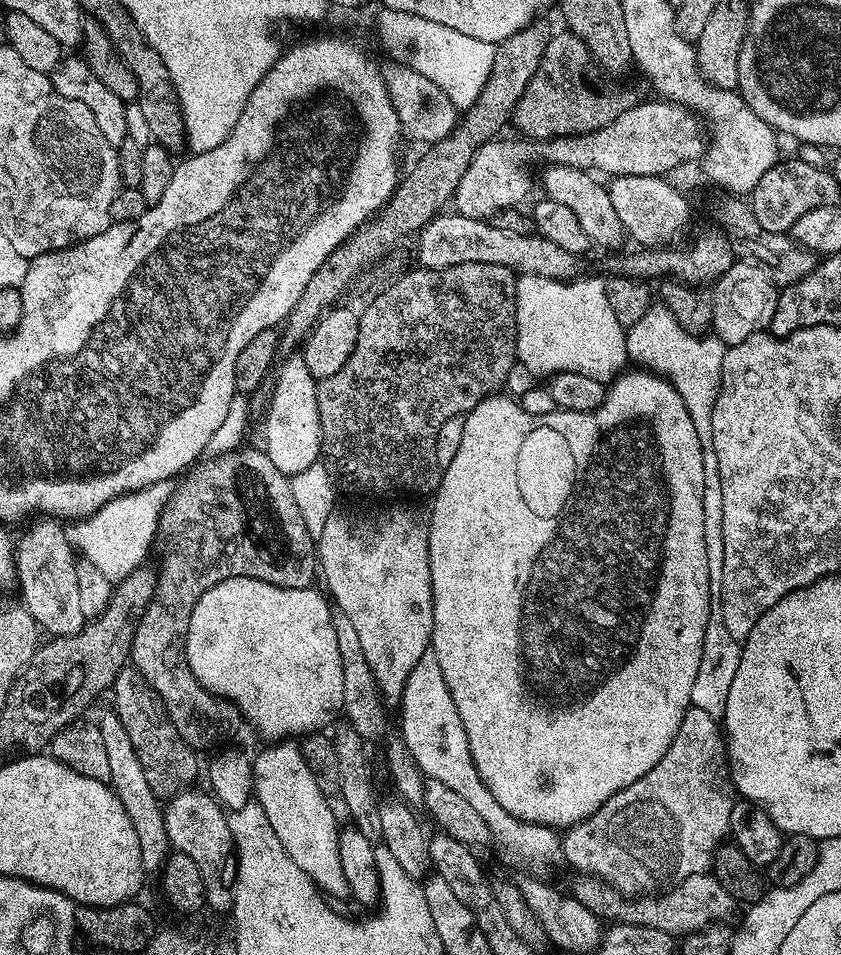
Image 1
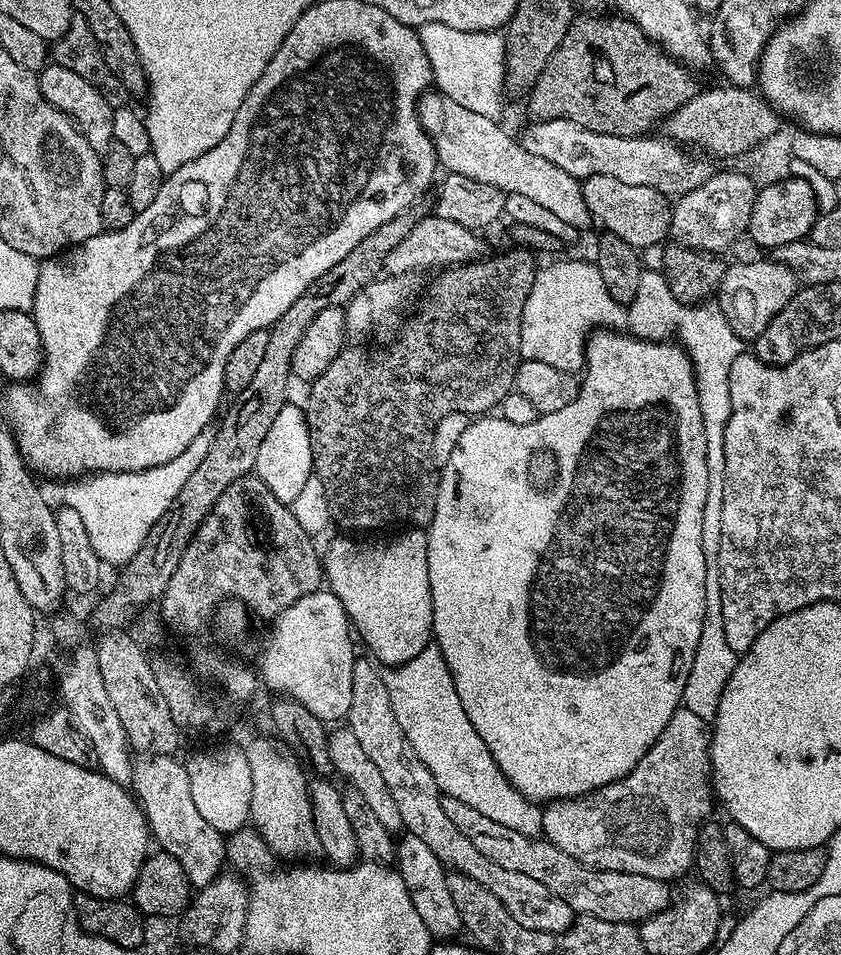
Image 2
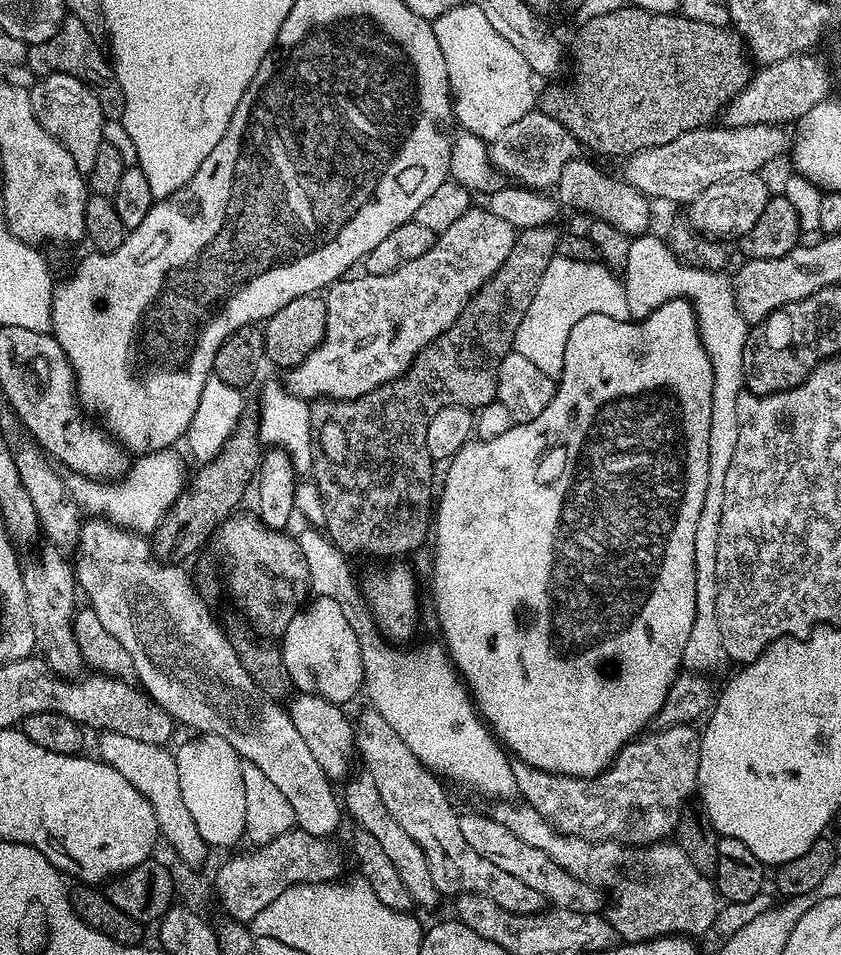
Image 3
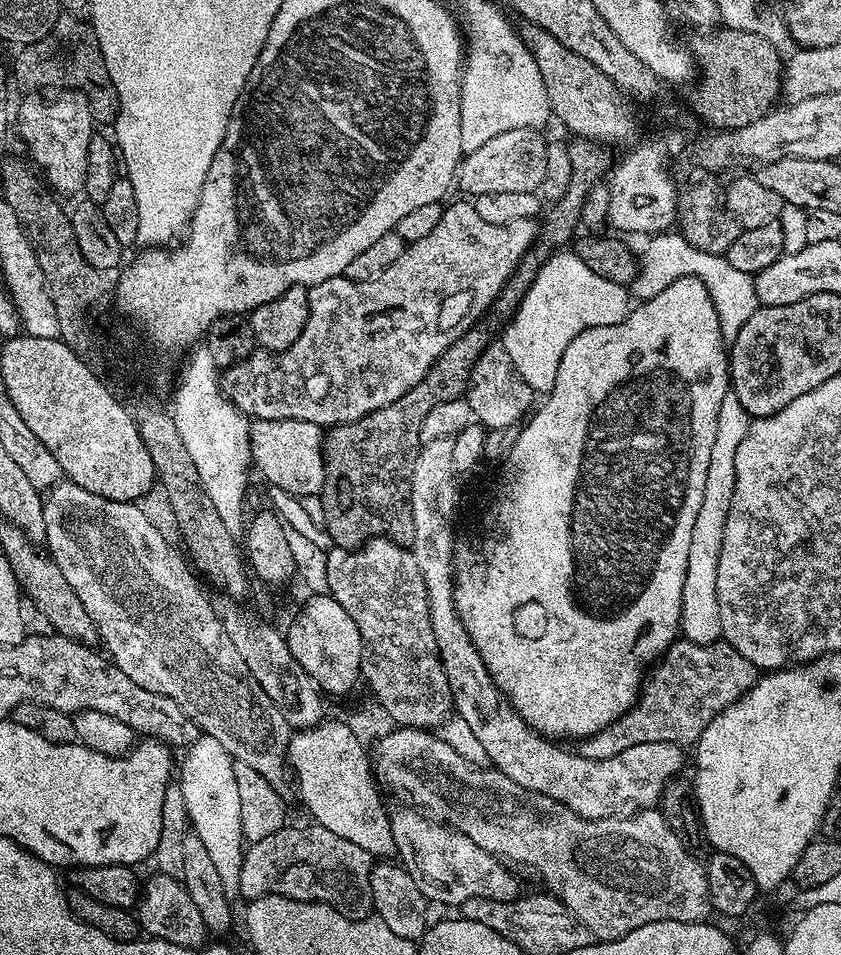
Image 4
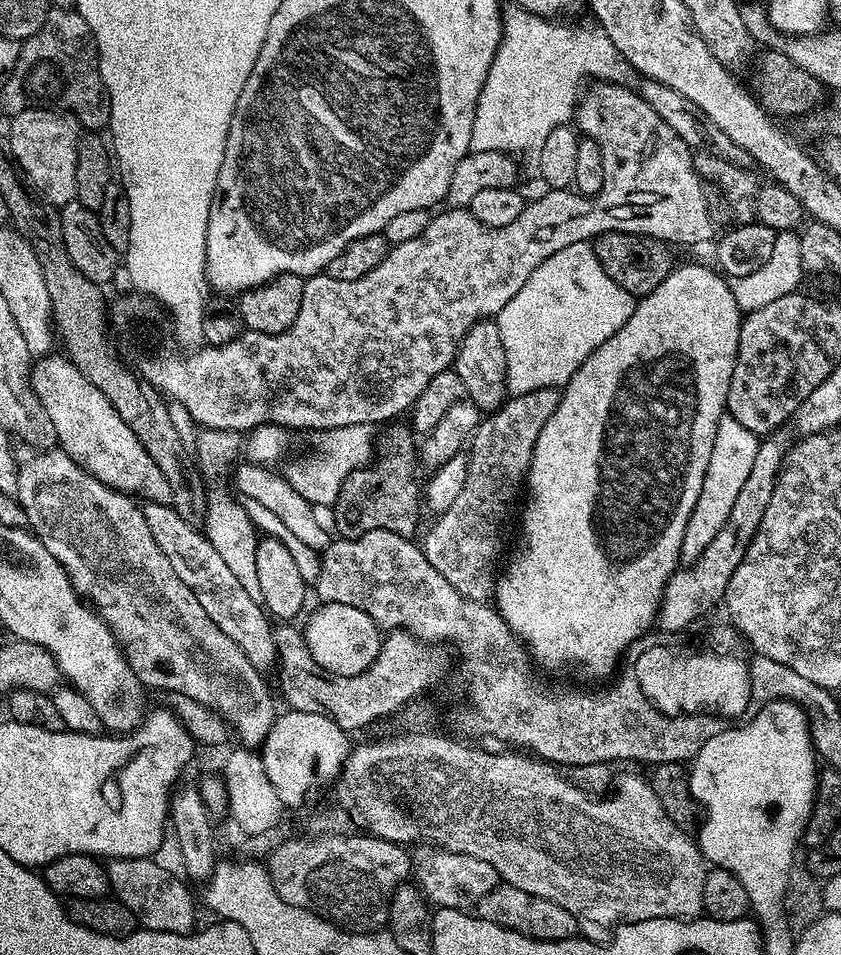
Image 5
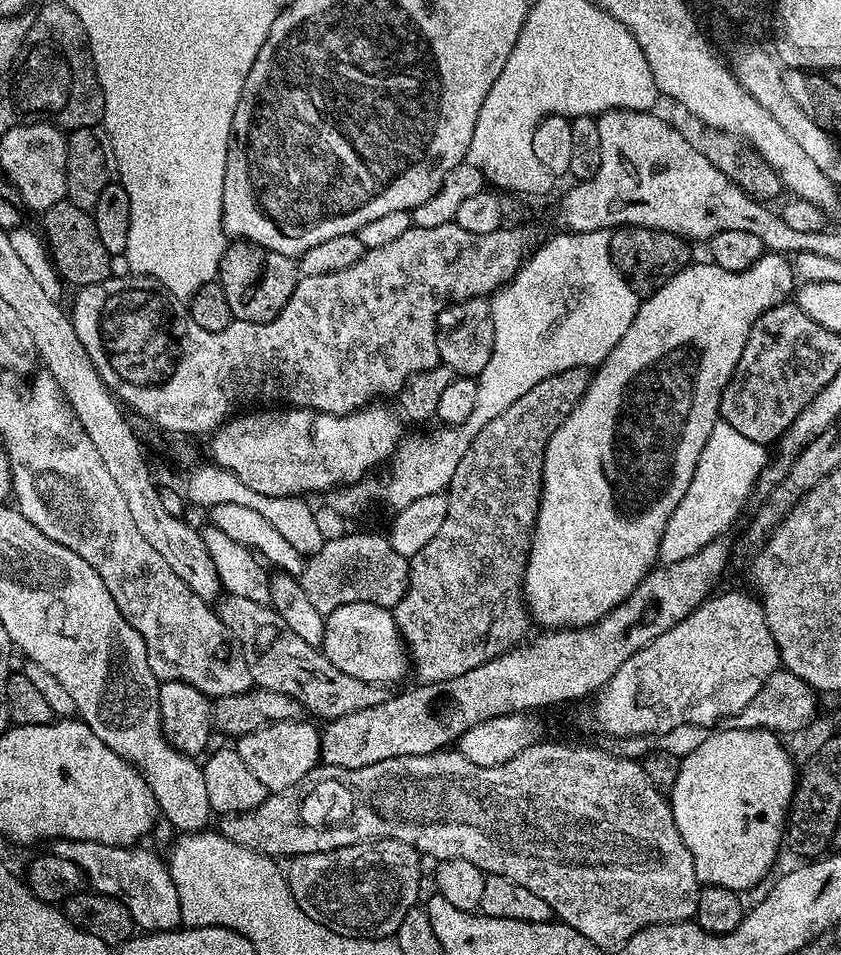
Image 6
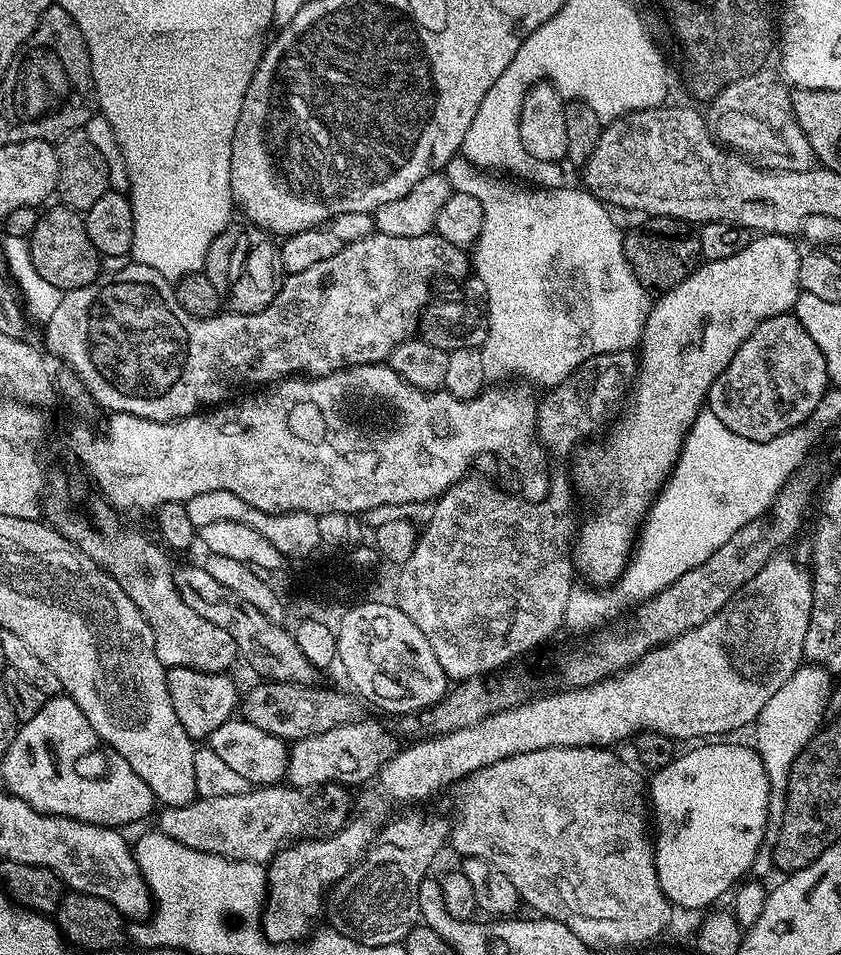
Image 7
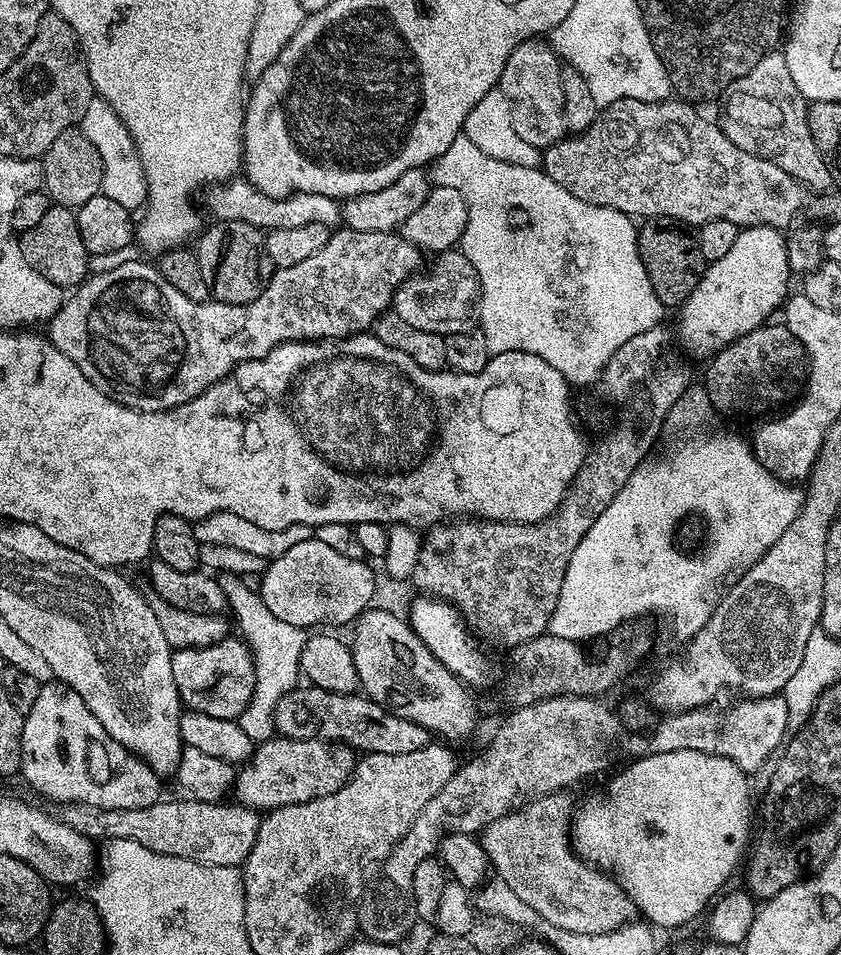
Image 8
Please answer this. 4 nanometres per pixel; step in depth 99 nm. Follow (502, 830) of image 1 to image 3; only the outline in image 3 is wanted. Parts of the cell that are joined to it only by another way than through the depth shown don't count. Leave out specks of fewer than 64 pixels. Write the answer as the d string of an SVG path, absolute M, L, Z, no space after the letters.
M376 641L361 643L363 691L366 696L368 692L371 711L382 714L390 730L396 731L412 753L445 781L465 784L478 795L489 796L492 802L511 801L517 795L513 761L478 717L447 651L436 644L418 652L395 652L391 647L381 650Z

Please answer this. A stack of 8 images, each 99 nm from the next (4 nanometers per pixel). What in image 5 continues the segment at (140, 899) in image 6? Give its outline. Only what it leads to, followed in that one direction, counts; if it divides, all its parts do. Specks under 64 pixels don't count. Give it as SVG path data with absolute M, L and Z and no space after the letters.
M151 857L142 859L116 859L107 863L108 882L115 899L135 914L137 925L150 932L168 932L188 935L196 927L196 906L194 898L189 890L190 887L178 874L177 876L166 867L156 863Z

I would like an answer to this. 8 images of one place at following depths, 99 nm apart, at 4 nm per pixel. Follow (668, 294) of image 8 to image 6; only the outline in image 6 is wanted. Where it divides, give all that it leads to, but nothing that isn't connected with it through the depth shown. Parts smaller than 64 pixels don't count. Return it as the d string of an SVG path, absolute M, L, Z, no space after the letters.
M621 226L609 238L609 250L617 270L627 277L631 291L640 298L653 296L663 284L674 278L674 274L688 267L693 259L688 248L691 248L689 241L683 236L653 228Z

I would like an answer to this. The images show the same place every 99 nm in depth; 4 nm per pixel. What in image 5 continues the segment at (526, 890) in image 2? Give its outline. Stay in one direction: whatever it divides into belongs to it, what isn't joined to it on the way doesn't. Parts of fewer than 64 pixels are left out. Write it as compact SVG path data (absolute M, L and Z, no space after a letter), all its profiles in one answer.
M420 846L411 853L411 875L416 876L415 883L421 893L436 908L458 908L468 910L475 906L479 900L496 885L501 883L500 875L490 866L490 862L482 862L473 856L463 856L445 848L435 846Z

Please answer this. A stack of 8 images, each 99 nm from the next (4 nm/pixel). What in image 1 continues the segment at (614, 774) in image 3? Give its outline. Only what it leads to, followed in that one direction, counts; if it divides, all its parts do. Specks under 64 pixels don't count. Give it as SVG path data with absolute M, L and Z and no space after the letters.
M689 706L686 710L686 718L682 718L682 726L678 726L678 734L674 734L674 742L670 742L670 750L666 750L666 754L662 754L658 766L654 766L654 770L642 774L642 778L638 778L638 782L626 786L618 794L610 797L590 818L573 824L571 828L567 829L562 836L562 856L565 861L568 859L570 867L577 868L575 870L577 873L596 876L599 880L604 880L606 883L614 885L619 892L625 894L652 894L661 886L679 884L680 881L690 878L690 874L707 872L711 869L712 851L720 844L725 843L726 837L729 835L728 823L730 822L733 803L732 773L728 771L726 737L721 725L714 718L710 718L710 714L706 714L706 710L698 710Z

